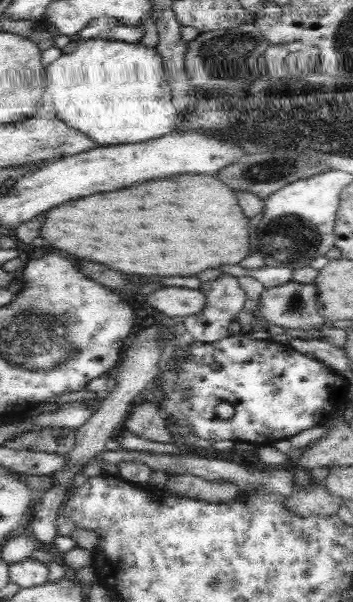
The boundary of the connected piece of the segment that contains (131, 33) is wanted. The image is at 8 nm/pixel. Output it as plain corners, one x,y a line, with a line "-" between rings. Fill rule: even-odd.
95,18
78,33
83,39
108,39
117,42
141,44
147,33
141,25
127,26
112,18

